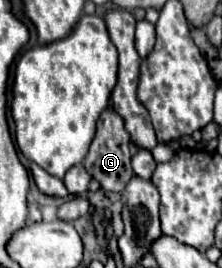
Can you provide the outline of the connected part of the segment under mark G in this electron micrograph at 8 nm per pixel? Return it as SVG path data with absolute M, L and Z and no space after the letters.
M109 107L101 113L97 123L97 135L89 147L89 153L83 161L83 167L89 171L91 177L95 177L103 189L107 191L123 191L129 179L133 177L131 171L131 151L129 151L129 135L123 127L123 119Z

